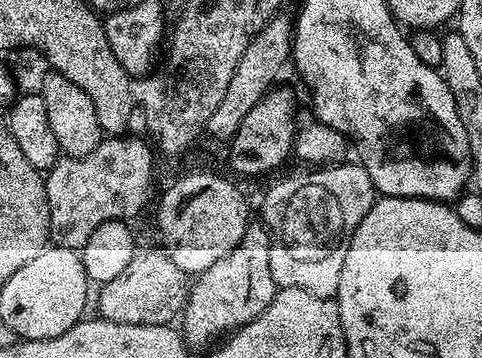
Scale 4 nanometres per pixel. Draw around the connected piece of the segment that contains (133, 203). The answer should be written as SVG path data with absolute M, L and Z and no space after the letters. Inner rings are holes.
M122 134L102 139L91 154L87 156L62 155L55 166L48 169L44 177L47 206L49 207L49 239L56 247L79 250L103 226L103 222L112 220L132 221L132 216L141 212L141 204L149 200L149 191L153 188L153 154L154 149L145 140L140 140L134 134Z

